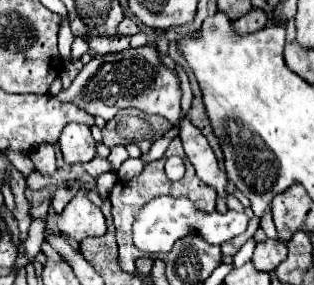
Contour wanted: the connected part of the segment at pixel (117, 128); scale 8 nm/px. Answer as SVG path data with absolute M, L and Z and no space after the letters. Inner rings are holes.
M121 110L113 120L107 122L103 128L103 144L113 148L113 146L127 146L131 142L143 140L143 150L145 150L145 140L151 140L151 144L161 138L167 130L173 126L161 118L161 116L149 116L141 110Z

